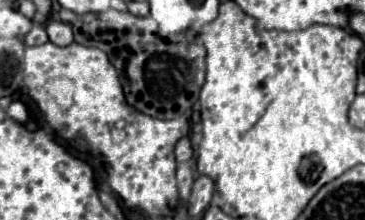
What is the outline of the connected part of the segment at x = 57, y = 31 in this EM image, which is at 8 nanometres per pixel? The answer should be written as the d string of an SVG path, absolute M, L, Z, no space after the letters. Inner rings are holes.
M51 21L47 25L47 35L49 35L49 41L59 45L59 47L65 47L73 41L73 31L71 31L71 25L63 23L63 21Z

